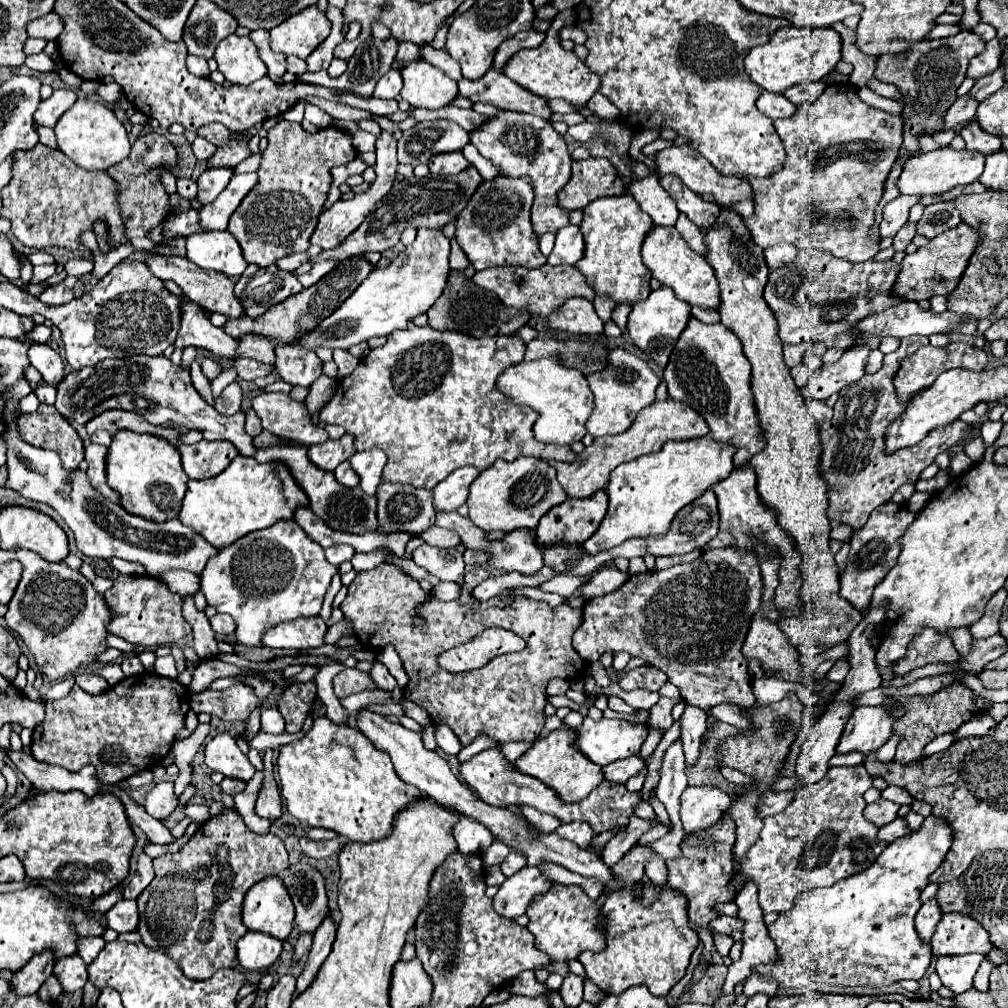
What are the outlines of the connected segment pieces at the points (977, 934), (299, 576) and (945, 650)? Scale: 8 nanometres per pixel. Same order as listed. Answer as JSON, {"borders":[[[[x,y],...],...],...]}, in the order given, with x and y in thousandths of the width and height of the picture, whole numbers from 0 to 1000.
{"borders":[[[[953,906],[936,908],[928,922],[924,939],[928,947],[979,947],[985,941],[979,924],[967,912]]],[[[279,515],[265,525],[245,529],[209,553],[199,568],[199,586],[207,600],[233,614],[237,638],[261,642],[259,634],[265,624],[295,612],[316,610],[322,586],[334,566],[320,549],[320,543],[313,541],[291,515]]],[[[916,624],[910,632],[906,632],[900,650],[890,656],[886,666],[888,670],[898,670],[908,662],[920,658],[932,658],[932,656],[941,656],[941,658],[951,656],[945,636],[941,630],[928,628],[928,624]]]]}

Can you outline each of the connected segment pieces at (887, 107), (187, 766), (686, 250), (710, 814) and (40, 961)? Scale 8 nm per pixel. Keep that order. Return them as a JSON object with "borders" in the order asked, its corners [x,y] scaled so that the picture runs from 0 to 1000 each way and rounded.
{"borders":[[[[856,86],[852,88],[850,93],[856,101],[860,102],[861,104],[864,104],[865,106],[874,108],[880,112],[884,112],[890,115],[894,114],[896,106],[889,99],[873,95],[867,92],[861,86]]],[[[199,717],[191,729],[188,729],[186,733],[178,733],[178,735],[174,735],[174,739],[172,739],[174,759],[178,761],[178,771],[174,773],[174,789],[176,789],[176,791],[178,791],[178,789],[184,785],[184,781],[189,777],[189,767],[191,767],[191,765],[189,765],[189,757],[191,757],[193,747],[197,745],[199,737],[203,735],[205,727],[207,727],[207,717],[203,717],[203,719]]],[[[650,223],[640,239],[638,239],[638,261],[644,265],[650,277],[654,277],[658,283],[666,285],[670,293],[684,303],[693,303],[699,307],[711,307],[713,303],[713,283],[707,273],[705,263],[699,259],[699,255],[691,249],[688,249],[680,237],[674,233],[670,225],[656,225]]],[[[682,781],[676,791],[676,814],[680,826],[703,822],[715,813],[725,791],[709,781]]],[[[45,941],[43,945],[37,945],[23,961],[15,963],[13,967],[13,981],[19,987],[33,987],[39,983],[39,979],[51,969],[55,959],[55,945],[51,941]]]]}

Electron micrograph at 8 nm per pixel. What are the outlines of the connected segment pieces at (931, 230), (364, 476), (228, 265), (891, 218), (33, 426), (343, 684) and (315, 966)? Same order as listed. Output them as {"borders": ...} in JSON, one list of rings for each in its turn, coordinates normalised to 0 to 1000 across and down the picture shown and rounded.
{"borders":[[[[930,201],[930,203],[918,205],[918,211],[910,221],[910,231],[920,237],[926,237],[932,231],[936,231],[938,227],[943,227],[951,221],[953,221],[953,213],[943,201],[939,201],[939,203]]],[[[366,445],[360,449],[352,449],[346,459],[358,475],[356,483],[360,485],[360,489],[364,489],[366,493],[372,491],[374,481],[378,479],[378,467],[384,459],[384,451],[378,445]]],[[[205,229],[186,235],[186,257],[197,265],[213,267],[225,275],[237,275],[245,259],[227,229]]],[[[890,195],[886,199],[882,199],[876,207],[876,219],[872,223],[872,231],[874,235],[888,235],[890,229],[900,221],[902,215],[902,207],[910,201],[910,195]]],[[[41,400],[35,410],[21,412],[17,426],[29,441],[55,447],[64,465],[76,465],[82,457],[80,434],[53,402]]],[[[344,662],[340,664],[332,674],[330,674],[330,682],[332,682],[332,689],[336,693],[350,689],[350,688],[358,688],[358,686],[368,686],[374,684],[372,676],[368,674],[368,670],[364,666],[358,666],[354,662]]],[[[324,910],[316,918],[316,922],[311,926],[311,941],[305,949],[305,957],[303,957],[301,965],[295,969],[293,989],[297,985],[301,985],[301,981],[305,981],[305,977],[309,977],[309,973],[313,971],[313,965],[316,965],[316,957],[320,957],[320,953],[324,951],[324,945],[328,945],[330,934],[332,934],[332,918],[330,918],[328,910]]]]}

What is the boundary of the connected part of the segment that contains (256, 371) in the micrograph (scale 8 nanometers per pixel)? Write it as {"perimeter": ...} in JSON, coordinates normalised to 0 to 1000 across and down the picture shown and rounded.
{"perimeter":[[[235,354],[233,356],[233,366],[235,366],[235,370],[241,378],[251,378],[255,374],[265,372],[269,368],[269,362],[261,362],[261,360],[257,360],[253,356],[245,356],[245,354],[239,354],[239,356]]]}

